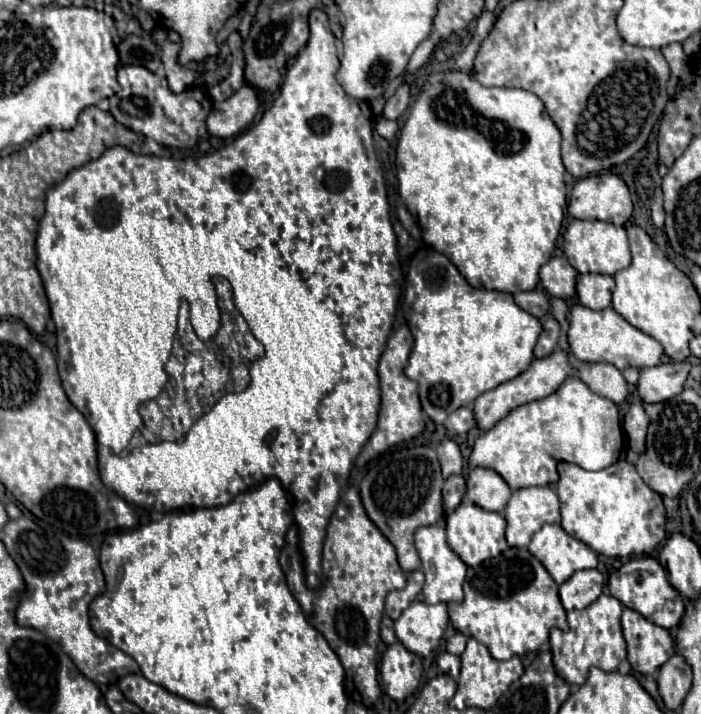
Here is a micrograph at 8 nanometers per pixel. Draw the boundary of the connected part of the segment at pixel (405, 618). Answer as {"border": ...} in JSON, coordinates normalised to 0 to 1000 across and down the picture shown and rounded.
{"border":[[[589,842],[563,870],[563,889],[578,909],[586,909],[586,915],[598,920],[609,920],[626,906],[638,873],[641,861],[635,845],[612,847]]]}

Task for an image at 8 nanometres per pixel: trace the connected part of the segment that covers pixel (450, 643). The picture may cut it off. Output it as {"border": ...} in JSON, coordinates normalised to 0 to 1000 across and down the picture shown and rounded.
{"border":[[[649,887],[646,892],[638,895],[638,912],[646,917],[658,917],[663,912],[663,901],[666,901],[666,892],[660,887]]]}

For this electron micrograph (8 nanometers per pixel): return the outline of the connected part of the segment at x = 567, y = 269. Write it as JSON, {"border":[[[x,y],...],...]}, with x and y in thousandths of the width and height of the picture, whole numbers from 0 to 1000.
{"border":[[[789,360],[783,368],[777,368],[769,380],[769,388],[772,399],[786,416],[800,416],[806,422],[820,416],[823,380],[806,360]]]}

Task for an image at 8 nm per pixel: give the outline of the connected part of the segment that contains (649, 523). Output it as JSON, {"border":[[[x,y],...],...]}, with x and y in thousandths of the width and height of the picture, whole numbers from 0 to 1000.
{"border":[[[886,643],[886,646],[880,646],[877,651],[872,651],[872,654],[866,654],[866,657],[857,657],[857,660],[835,660],[832,654],[826,654],[826,651],[820,651],[820,648],[800,646],[800,648],[797,648],[797,665],[800,665],[800,671],[797,671],[797,676],[795,676],[795,693],[797,693],[797,702],[800,702],[800,738],[803,738],[815,752],[820,752],[820,755],[832,758],[837,766],[843,766],[849,775],[869,777],[869,780],[883,780],[883,783],[894,783],[897,777],[900,777],[900,780],[912,780],[912,777],[926,777],[926,775],[949,755],[949,710],[946,710],[946,702],[943,702],[940,690],[934,690],[932,685],[926,685],[926,682],[920,679],[920,674],[912,668],[906,651],[900,651],[900,648],[894,648],[892,643]]]}

